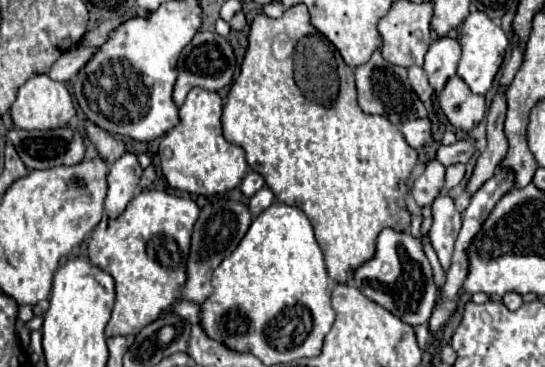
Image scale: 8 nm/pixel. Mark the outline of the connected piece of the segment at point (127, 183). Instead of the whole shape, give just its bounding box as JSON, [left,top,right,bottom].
[104,152,142,218]

